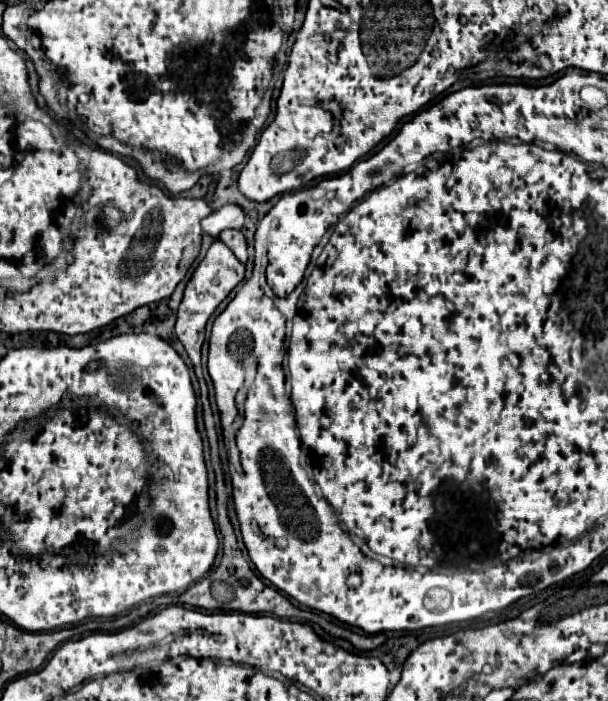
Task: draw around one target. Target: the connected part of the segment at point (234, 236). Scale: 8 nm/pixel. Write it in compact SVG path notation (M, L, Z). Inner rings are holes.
M238 229L222 231L220 241L232 249L232 253L238 257L238 261L242 261L242 263L248 261L248 243L246 243L246 237L242 235L242 231L238 231Z

